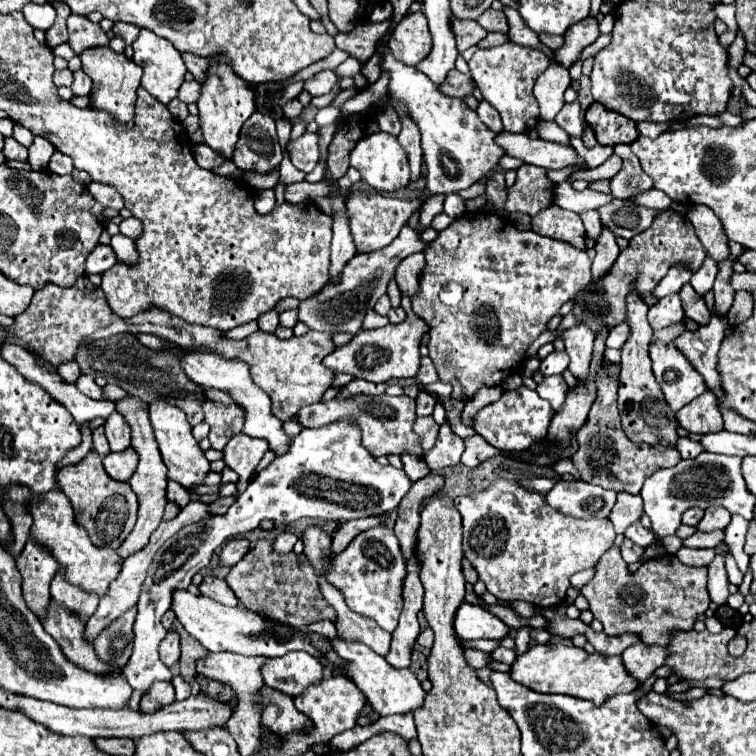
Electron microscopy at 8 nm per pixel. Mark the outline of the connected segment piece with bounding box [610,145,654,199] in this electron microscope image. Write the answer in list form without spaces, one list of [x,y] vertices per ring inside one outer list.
[[[618,145],[614,147],[614,153],[622,157],[624,165],[622,169],[610,179],[610,187],[612,187],[612,195],[618,199],[632,199],[648,189],[654,187],[654,183],[650,181],[650,177],[642,171],[638,159],[634,157],[630,145]]]

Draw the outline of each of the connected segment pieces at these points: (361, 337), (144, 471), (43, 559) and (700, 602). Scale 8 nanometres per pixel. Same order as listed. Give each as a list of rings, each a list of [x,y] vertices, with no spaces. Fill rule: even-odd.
[[[404,295],[401,296],[402,309],[406,311],[406,319],[398,325],[386,325],[382,329],[374,331],[360,331],[354,335],[354,339],[338,347],[334,353],[324,357],[324,365],[332,369],[334,373],[350,373],[358,379],[366,379],[372,383],[384,383],[390,379],[410,379],[416,377],[420,369],[420,341],[422,335],[428,333],[428,325],[414,315],[412,311],[411,299]]]
[[[126,397],[126,399],[116,403],[116,409],[130,423],[130,427],[132,427],[132,447],[140,457],[140,463],[138,463],[134,475],[128,481],[132,491],[138,497],[138,521],[136,521],[132,533],[126,537],[126,541],[116,549],[116,553],[122,559],[126,559],[126,557],[130,557],[130,553],[136,553],[136,551],[140,551],[148,545],[152,531],[156,531],[156,527],[162,521],[162,513],[164,513],[164,505],[166,505],[166,465],[164,465],[164,461],[158,453],[158,445],[154,441],[154,431],[152,431],[150,419],[148,419],[148,405],[144,401],[140,401],[138,397]]]
[[[28,539],[20,557],[16,559],[22,575],[22,593],[28,607],[42,615],[50,601],[50,581],[58,571],[58,561],[48,549],[42,549],[34,539]]]
[[[610,547],[600,557],[594,579],[580,593],[590,601],[592,615],[602,621],[606,635],[636,633],[648,645],[668,645],[674,631],[690,631],[696,617],[708,609],[706,571],[706,567],[686,567],[676,555],[664,553],[642,563],[636,573],[628,573],[620,549]]]

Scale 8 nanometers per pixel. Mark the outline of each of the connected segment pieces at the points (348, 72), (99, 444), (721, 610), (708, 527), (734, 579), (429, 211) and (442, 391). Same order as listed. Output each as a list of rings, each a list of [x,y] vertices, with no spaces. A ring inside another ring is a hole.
[[[349,56],[346,61],[344,61],[342,64],[340,64],[336,72],[338,74],[338,81],[336,85],[334,86],[334,89],[332,89],[332,92],[338,92],[341,88],[339,85],[339,80],[343,76],[353,76],[359,72],[361,72],[361,63],[357,61],[356,58]]]
[[[104,427],[94,429],[94,451],[96,451],[100,457],[106,457],[106,455],[110,453],[108,441],[106,441],[106,437],[104,437]]]
[[[722,605],[722,607],[718,607],[718,611],[716,611],[716,617],[720,619],[720,623],[722,623],[724,627],[738,627],[738,625],[742,623],[742,615],[740,615],[738,611],[730,609],[728,605]]]
[[[710,507],[706,509],[706,515],[702,517],[702,521],[696,525],[698,531],[714,531],[714,529],[724,529],[730,523],[730,513],[726,513],[726,509],[722,507]]]
[[[732,555],[726,557],[726,571],[728,571],[728,581],[738,587],[742,583],[742,571],[738,569],[738,565],[736,565],[736,561],[734,561]]]
[[[438,195],[430,197],[430,199],[422,205],[422,209],[420,209],[420,225],[422,225],[424,229],[430,227],[432,219],[434,219],[438,213],[442,213],[442,205],[444,205],[444,197],[438,197]]]
[[[440,380],[430,385],[419,385],[419,389],[432,391],[441,396],[450,396],[452,393],[452,386],[449,383],[444,383]]]

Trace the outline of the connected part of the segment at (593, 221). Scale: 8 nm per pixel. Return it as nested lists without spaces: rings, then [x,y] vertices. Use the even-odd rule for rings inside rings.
[[[586,211],[586,213],[580,213],[580,219],[584,221],[586,237],[598,239],[598,235],[600,235],[600,231],[602,231],[602,221],[600,221],[600,217],[598,217],[598,211]]]

